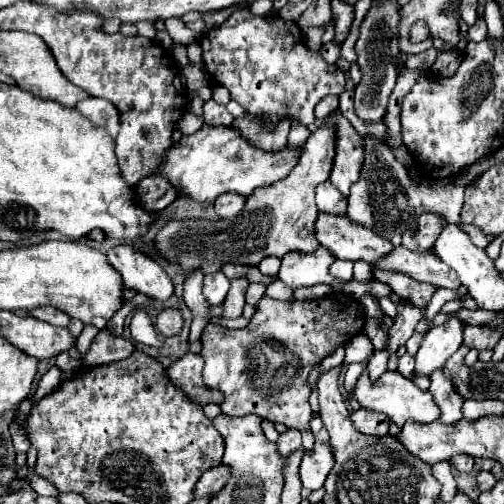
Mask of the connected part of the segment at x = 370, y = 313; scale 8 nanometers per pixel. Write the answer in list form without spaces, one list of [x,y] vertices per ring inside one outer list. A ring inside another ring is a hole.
[[[364,295],[359,302],[363,308],[365,317],[377,318],[381,327],[383,312],[380,308],[379,303],[376,300],[374,300],[374,298],[371,295]]]

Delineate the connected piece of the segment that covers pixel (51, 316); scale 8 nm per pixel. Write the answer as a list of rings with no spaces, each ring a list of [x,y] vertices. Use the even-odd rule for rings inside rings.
[[[37,307],[37,309],[31,309],[29,315],[33,315],[35,319],[41,319],[45,323],[57,325],[57,327],[67,327],[67,323],[69,323],[69,315],[61,313],[61,309],[53,309],[53,307]]]

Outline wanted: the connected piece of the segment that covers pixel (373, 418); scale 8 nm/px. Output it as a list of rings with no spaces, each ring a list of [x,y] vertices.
[[[357,409],[351,415],[351,421],[353,421],[355,429],[365,435],[387,435],[389,425],[391,425],[389,417],[385,417],[383,413],[377,413],[377,411],[369,411],[369,409]]]

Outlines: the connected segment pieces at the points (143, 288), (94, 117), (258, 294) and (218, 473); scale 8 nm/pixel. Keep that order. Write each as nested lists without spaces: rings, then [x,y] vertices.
[[[119,243],[111,247],[107,251],[107,261],[121,273],[127,289],[135,289],[157,301],[167,301],[173,295],[173,283],[165,269],[133,245]]]
[[[87,97],[85,101],[79,101],[75,107],[81,115],[91,119],[97,127],[105,127],[111,137],[117,137],[119,131],[119,111],[105,99]]]
[[[249,285],[249,289],[247,289],[247,303],[249,305],[257,305],[259,303],[259,299],[265,295],[265,285]]]
[[[223,463],[207,469],[201,479],[197,481],[197,489],[195,489],[195,499],[205,497],[205,495],[215,495],[225,487],[225,481],[229,481],[229,467],[225,467]]]

